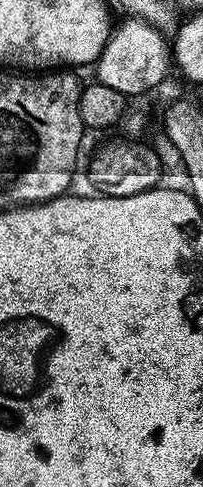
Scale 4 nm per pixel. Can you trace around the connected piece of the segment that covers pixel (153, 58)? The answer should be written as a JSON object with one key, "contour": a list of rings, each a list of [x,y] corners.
{"contour":[[[134,17],[124,18],[124,23],[114,28],[111,39],[105,45],[99,58],[93,64],[94,78],[101,85],[109,85],[109,89],[117,89],[117,93],[134,97],[159,87],[167,79],[167,70],[172,70],[173,55],[169,43],[163,40],[164,32],[154,23],[146,19]]]}

